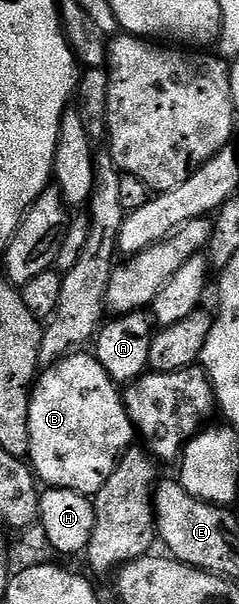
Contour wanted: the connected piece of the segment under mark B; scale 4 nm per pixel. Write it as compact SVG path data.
M71 351L65 357L47 364L37 374L28 407L28 464L43 486L93 495L100 491L108 475L112 475L118 458L131 444L132 426L126 419L124 397L119 386L104 371L97 357L82 352L86 351Z

